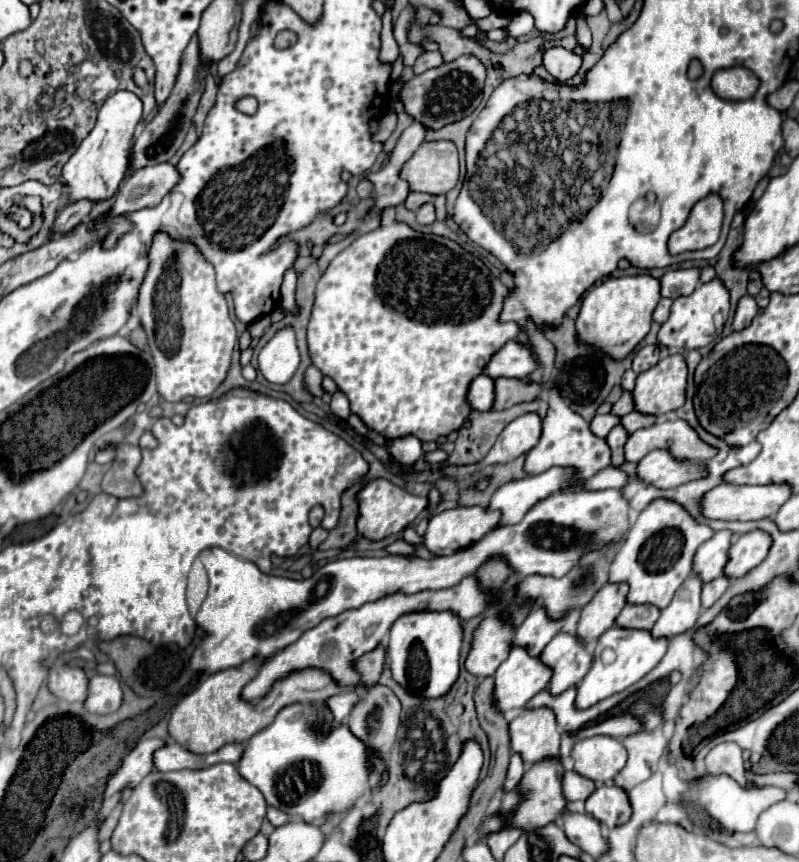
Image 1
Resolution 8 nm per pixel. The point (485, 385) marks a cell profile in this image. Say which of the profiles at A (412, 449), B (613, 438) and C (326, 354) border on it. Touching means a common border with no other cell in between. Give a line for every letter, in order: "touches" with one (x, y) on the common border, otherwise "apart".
A: apart
B: apart
C: touches (469, 388)

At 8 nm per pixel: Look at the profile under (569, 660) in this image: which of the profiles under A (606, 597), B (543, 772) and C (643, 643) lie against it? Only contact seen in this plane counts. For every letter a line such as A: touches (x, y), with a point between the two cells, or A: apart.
A: touches (582, 639)
B: apart
C: touches (590, 669)

